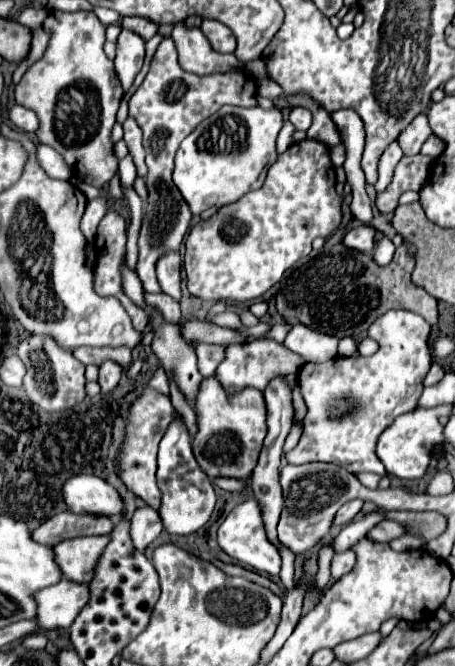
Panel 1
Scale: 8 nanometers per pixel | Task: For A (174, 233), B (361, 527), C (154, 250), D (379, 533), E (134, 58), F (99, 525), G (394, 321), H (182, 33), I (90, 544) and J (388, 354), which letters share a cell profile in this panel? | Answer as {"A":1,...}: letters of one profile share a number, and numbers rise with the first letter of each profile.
{"A":1,"B":2,"C":1,"D":3,"E":4,"F":5,"G":6,"H":7,"I":8,"J":6}

